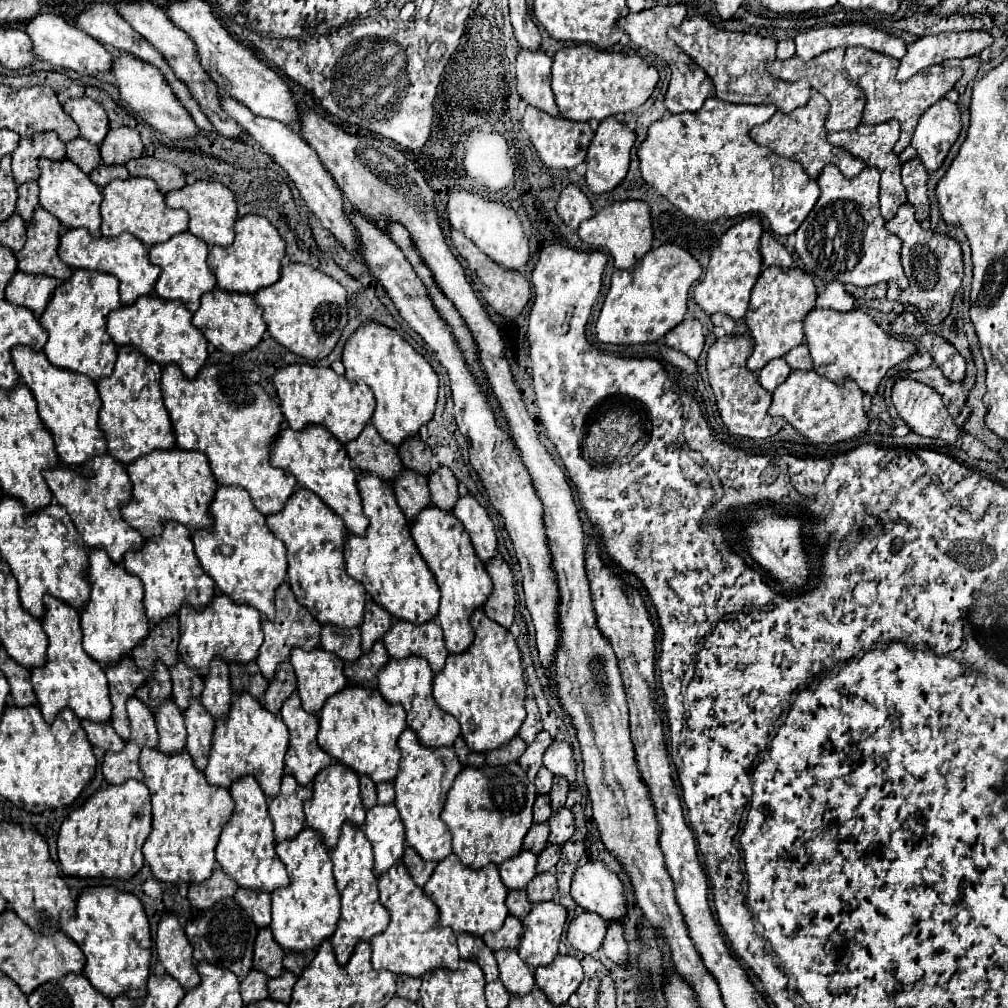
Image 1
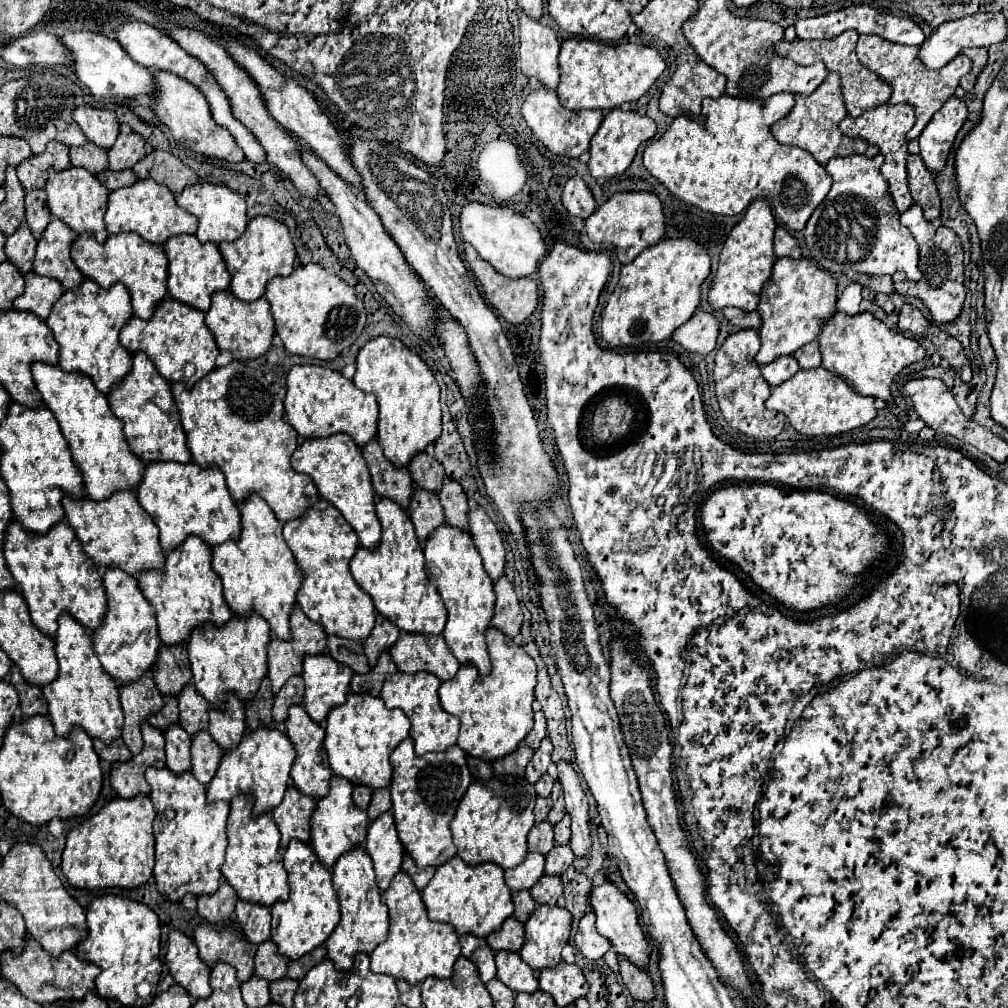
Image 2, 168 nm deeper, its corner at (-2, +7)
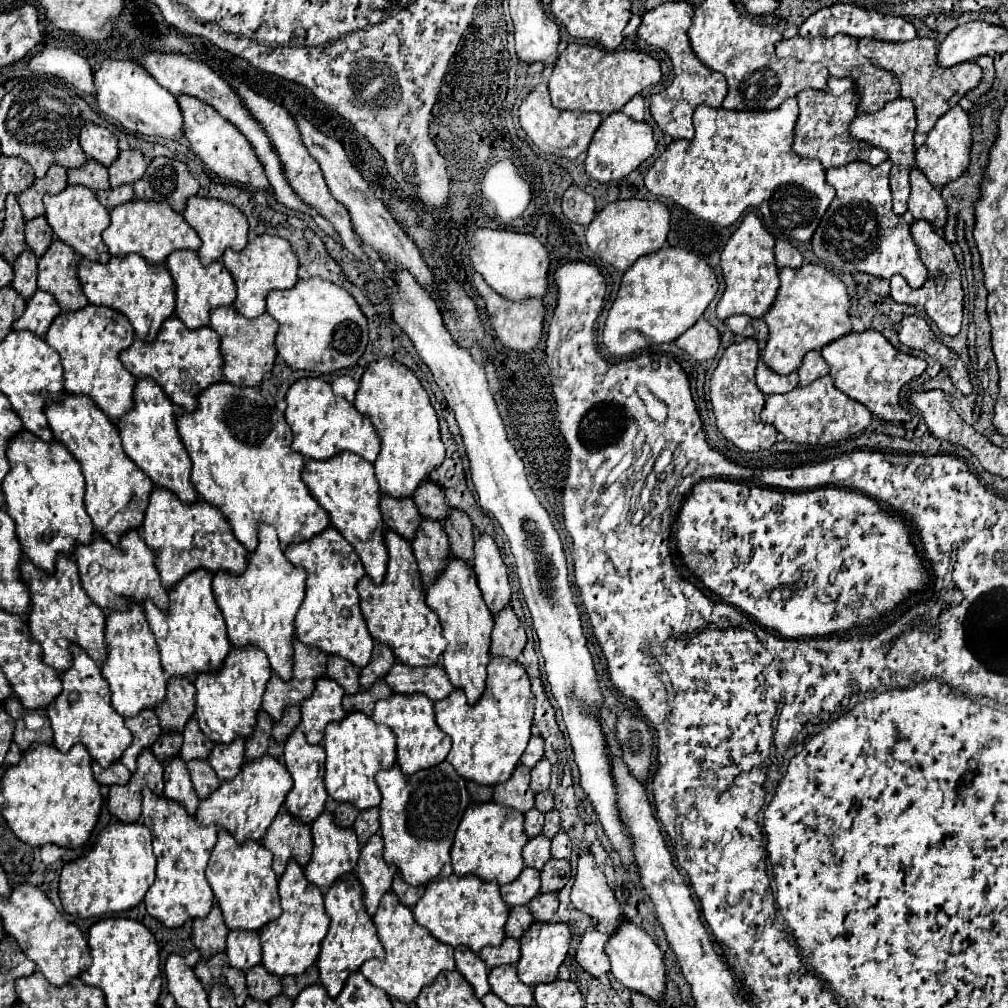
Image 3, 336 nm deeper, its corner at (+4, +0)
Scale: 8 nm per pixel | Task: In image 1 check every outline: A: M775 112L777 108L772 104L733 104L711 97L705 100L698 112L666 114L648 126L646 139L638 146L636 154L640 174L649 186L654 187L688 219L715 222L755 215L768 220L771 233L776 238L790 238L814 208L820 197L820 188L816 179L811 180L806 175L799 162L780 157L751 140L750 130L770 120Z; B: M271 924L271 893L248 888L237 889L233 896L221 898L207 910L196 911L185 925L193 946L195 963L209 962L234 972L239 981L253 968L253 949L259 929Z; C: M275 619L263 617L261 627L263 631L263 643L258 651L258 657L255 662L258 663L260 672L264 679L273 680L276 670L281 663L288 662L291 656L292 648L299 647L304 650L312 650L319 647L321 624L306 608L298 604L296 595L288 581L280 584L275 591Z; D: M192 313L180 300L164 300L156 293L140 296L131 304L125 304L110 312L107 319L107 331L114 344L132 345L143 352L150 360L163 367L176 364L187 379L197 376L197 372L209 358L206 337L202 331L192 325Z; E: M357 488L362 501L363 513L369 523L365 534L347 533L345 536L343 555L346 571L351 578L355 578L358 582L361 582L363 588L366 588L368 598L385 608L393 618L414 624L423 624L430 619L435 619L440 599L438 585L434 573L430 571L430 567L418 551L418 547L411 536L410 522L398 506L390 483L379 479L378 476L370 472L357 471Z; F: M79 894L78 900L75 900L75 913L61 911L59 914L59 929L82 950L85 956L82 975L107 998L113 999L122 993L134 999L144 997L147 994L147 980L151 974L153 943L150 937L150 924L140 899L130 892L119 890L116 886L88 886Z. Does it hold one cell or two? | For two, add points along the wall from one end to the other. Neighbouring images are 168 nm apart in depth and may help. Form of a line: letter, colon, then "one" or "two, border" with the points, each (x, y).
A: one
B: two, border (232, 897), (245, 912), (259, 928)
C: one
D: one
E: one
F: one

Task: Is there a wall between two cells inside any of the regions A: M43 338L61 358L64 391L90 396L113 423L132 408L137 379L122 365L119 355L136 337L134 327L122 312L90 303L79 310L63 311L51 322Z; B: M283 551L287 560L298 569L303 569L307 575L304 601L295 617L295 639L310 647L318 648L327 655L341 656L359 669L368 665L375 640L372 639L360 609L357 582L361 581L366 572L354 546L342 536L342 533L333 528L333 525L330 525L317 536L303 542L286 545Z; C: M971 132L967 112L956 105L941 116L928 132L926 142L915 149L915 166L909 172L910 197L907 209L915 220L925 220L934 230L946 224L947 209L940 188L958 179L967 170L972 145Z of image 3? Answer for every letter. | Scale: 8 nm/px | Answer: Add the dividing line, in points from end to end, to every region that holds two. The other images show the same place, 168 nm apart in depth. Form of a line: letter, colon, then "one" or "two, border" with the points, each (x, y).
A: one
B: one
C: two, border (915, 166), (933, 185), (939, 188)

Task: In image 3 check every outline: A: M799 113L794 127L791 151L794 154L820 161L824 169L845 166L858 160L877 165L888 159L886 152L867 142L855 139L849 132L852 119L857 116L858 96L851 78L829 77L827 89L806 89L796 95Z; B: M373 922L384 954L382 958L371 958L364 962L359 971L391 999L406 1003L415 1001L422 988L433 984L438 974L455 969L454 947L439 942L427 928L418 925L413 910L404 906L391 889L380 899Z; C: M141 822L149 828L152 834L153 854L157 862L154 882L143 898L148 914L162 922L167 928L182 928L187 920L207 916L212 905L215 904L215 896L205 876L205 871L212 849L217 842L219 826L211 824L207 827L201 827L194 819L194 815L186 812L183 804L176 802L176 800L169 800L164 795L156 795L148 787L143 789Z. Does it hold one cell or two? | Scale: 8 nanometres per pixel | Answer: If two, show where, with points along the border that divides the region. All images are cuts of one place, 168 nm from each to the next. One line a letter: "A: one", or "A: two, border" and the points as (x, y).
A: one
B: one
C: one

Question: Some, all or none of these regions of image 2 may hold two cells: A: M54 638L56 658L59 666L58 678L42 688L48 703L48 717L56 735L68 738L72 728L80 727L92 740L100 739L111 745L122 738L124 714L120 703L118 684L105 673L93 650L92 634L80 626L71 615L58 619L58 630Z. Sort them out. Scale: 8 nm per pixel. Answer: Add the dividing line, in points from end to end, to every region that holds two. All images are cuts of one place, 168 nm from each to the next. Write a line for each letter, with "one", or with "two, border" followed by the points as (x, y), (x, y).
A: one

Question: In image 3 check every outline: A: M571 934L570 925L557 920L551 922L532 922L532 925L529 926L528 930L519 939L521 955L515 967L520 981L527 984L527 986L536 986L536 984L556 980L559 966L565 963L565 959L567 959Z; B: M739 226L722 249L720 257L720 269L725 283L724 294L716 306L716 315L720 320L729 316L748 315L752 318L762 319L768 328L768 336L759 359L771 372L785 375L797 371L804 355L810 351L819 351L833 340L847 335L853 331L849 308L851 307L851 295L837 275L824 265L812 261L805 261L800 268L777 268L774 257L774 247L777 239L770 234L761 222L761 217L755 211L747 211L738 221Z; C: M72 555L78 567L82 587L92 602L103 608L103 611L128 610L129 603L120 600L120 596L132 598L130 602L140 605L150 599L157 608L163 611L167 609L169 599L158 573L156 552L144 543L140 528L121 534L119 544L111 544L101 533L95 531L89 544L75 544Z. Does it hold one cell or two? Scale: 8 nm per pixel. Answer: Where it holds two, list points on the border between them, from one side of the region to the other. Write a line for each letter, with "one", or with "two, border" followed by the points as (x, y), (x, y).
A: one
B: two, border (779, 268), (779, 286), (773, 301), (763, 314), (763, 317)
C: one

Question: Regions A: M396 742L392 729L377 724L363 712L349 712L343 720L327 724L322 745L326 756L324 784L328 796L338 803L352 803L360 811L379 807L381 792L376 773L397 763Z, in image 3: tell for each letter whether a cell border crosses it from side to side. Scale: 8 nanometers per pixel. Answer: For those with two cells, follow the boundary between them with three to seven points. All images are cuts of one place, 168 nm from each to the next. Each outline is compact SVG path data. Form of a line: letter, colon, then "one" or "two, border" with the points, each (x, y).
A: one

